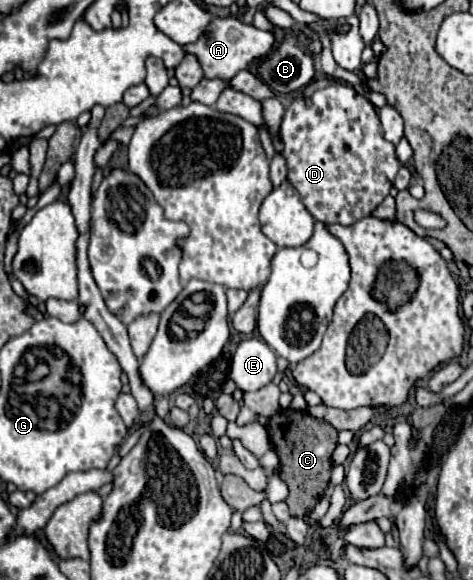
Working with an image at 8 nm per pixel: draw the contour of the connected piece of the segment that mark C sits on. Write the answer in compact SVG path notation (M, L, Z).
M290 408L276 412L268 420L268 432L270 442L280 458L280 476L290 486L290 496L286 500L290 514L304 518L314 510L316 502L324 496L330 484L330 454L338 444L338 432L328 422Z

